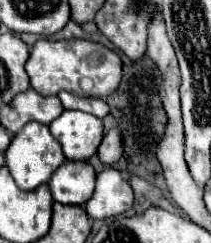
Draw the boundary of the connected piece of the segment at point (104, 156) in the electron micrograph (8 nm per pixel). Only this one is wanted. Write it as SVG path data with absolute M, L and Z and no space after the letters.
M117 128L109 130L99 146L99 160L105 164L105 166L111 166L115 164L123 154L123 140L121 140L121 132Z

